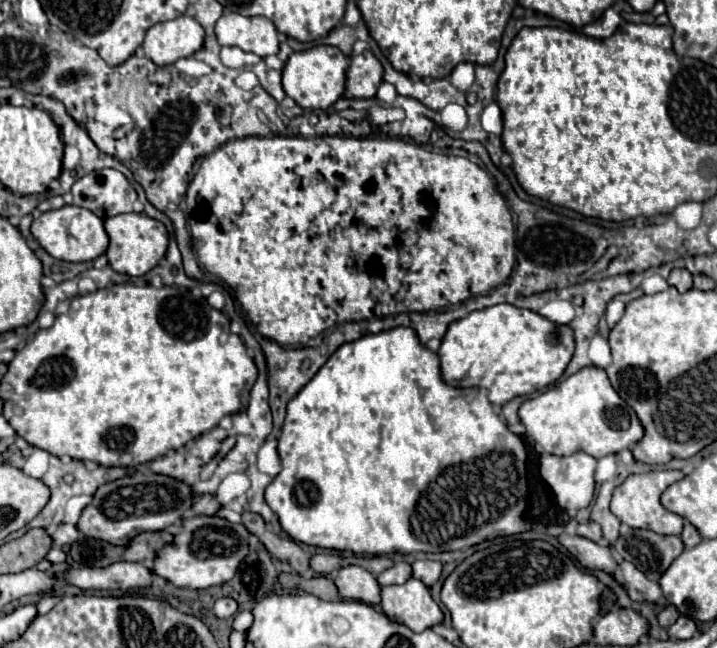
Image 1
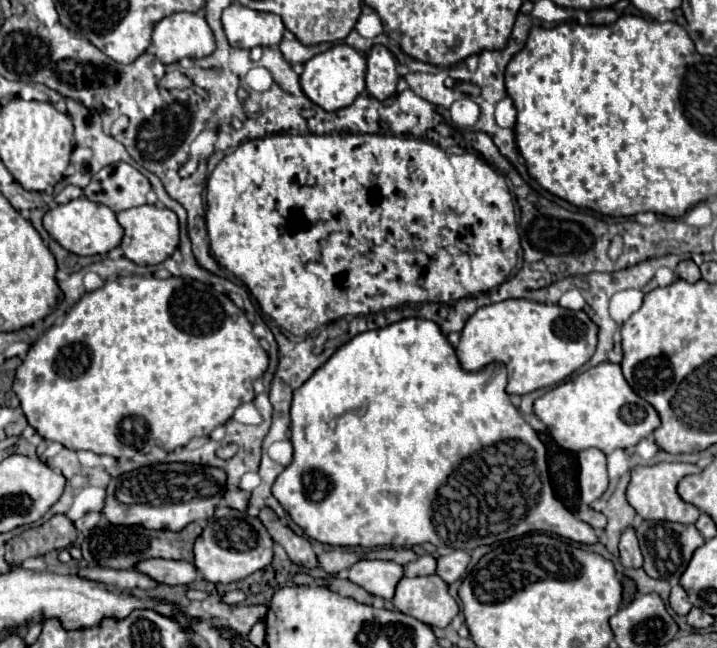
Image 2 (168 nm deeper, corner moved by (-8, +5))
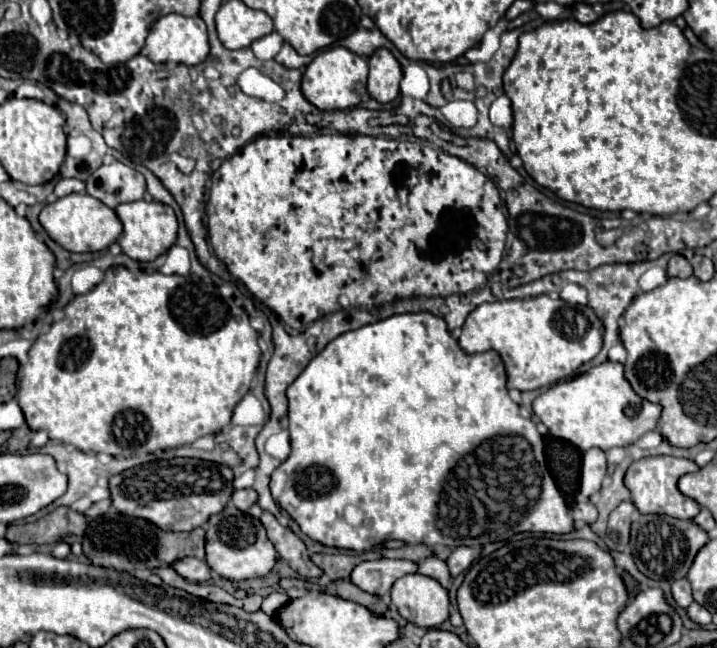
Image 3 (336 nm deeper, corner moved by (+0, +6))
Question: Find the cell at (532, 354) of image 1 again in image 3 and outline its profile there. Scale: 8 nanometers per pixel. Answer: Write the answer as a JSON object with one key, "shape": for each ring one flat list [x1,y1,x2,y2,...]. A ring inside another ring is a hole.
{"shape":[[540,295,534,299,508,299,508,301,494,301,494,303,482,303,478,305,464,321,462,335,458,339,460,347,466,353,484,353,484,351,498,351,508,375,508,389,518,391,530,391,540,389,546,385,554,385,556,381,570,377,582,363,590,361,598,355,602,347,602,333,600,333,600,319,594,315,590,307,578,307,570,305,558,297]]}

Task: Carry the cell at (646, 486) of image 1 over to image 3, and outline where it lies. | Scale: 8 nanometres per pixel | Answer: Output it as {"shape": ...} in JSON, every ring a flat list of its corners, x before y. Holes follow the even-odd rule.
{"shape":[[646,457,640,461,634,461,624,477,624,485,632,493,632,503,640,513,656,513,656,515,668,515,676,519,694,519,700,511,700,505,694,499,688,499,682,495,676,487,678,479,686,473,694,473,700,467,690,459,678,459,678,457]]}

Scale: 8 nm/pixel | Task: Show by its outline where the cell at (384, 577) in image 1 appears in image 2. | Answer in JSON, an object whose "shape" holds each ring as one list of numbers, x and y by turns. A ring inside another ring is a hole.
{"shape":[[426,554,420,556,416,562,410,562,404,566,404,574,406,576,430,576,436,574,436,558]]}

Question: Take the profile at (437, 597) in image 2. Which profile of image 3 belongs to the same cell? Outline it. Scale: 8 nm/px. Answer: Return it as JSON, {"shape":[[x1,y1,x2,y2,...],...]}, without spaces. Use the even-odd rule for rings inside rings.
{"shape":[[404,575,392,587,392,605,398,613,426,629,434,629,448,619,448,591,432,577,426,575]]}

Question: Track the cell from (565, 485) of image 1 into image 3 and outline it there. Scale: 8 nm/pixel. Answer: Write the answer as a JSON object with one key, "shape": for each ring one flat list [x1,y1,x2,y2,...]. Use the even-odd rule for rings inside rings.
{"shape":[[588,449,582,455,582,469,580,469,580,493,590,497,602,485,606,475,606,457,602,449]]}

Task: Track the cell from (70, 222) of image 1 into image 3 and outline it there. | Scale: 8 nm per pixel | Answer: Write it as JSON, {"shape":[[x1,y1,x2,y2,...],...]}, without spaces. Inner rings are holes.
{"shape":[[70,193,58,199,56,203,46,205,40,213,40,225,58,245,62,245,66,251,72,253,86,253,86,251,96,253,108,249,108,245,112,245,122,233,122,223,116,211,96,201,88,193]]}

